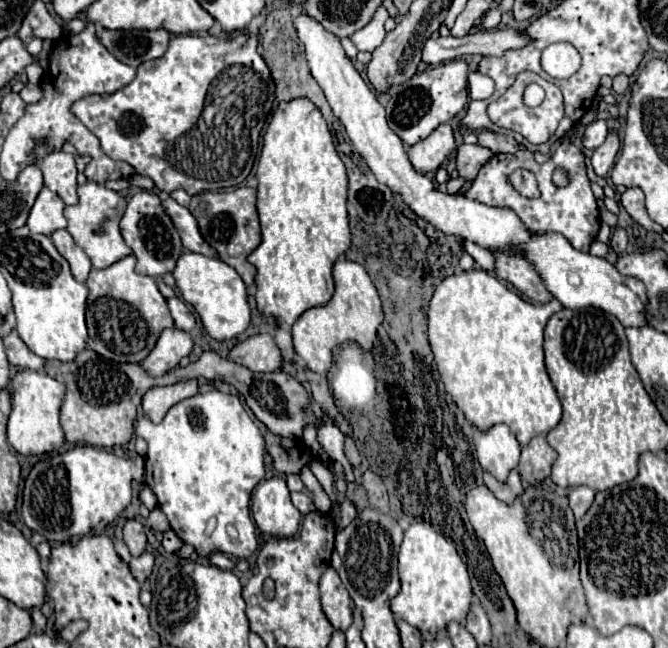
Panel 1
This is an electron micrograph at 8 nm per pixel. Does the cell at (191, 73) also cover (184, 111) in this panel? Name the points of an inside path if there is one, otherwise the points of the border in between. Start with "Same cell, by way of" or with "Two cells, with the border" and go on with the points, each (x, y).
Same cell, by way of (204, 82)

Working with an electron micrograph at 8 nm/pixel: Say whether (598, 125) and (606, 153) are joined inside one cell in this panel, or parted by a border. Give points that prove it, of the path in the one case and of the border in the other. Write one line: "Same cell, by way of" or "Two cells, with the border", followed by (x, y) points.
Two cells, with the border (593, 150), (596, 149), (596, 147), (602, 145), (602, 143), (606, 140), (606, 137), (611, 132)

